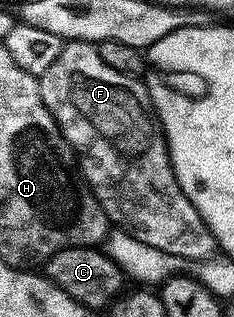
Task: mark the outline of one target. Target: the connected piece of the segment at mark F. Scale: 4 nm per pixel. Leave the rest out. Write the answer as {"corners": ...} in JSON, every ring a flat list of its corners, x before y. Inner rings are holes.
{"corners":[[85,40,62,43,59,58,47,66,39,79,43,102,65,135,65,141,73,148,85,183,103,206,110,221,118,229,139,238,139,242,147,242,147,246,155,246,155,250,163,250,167,254,182,256,186,262,210,259,218,251,217,239,203,222,199,210,191,206,187,194,183,194,175,178,169,144,165,141,165,132,153,109,153,100,144,79,127,78,127,74,111,70,111,66,99,58,96,47]]}

